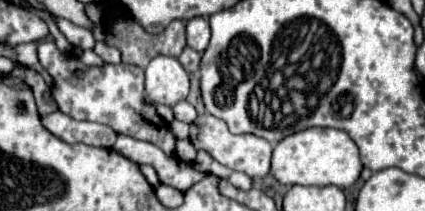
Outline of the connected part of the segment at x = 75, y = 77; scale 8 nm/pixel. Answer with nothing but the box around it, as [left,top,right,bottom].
[38,41,176,157]

